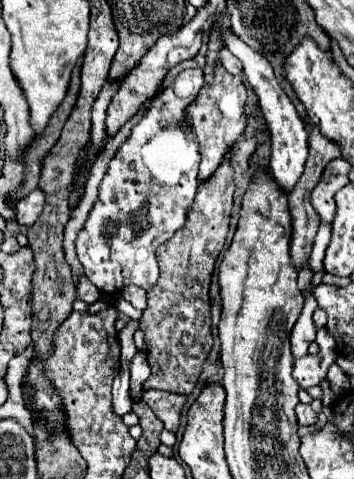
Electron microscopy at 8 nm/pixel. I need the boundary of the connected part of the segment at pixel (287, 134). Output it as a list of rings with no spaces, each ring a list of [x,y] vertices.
[[[233,34],[233,54],[243,62],[243,72],[249,80],[249,84],[253,86],[255,94],[259,96],[259,106],[263,110],[263,116],[267,120],[269,132],[271,132],[271,176],[277,182],[277,186],[281,188],[281,192],[291,194],[291,190],[295,188],[297,180],[303,174],[303,164],[307,160],[307,130],[293,106],[293,102],[289,100],[289,96],[283,92],[279,80],[275,78],[273,66],[269,64],[269,60],[263,54],[257,54],[253,48],[249,48],[245,42],[241,42],[235,34]]]

